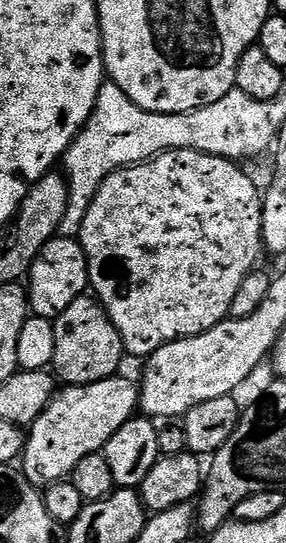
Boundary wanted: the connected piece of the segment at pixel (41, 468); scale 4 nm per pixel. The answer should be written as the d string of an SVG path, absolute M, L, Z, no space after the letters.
M124 376L107 377L89 385L69 385L53 396L46 411L27 430L22 458L25 479L37 487L47 487L71 478L74 467L86 455L103 451L114 431L137 416L140 386Z

